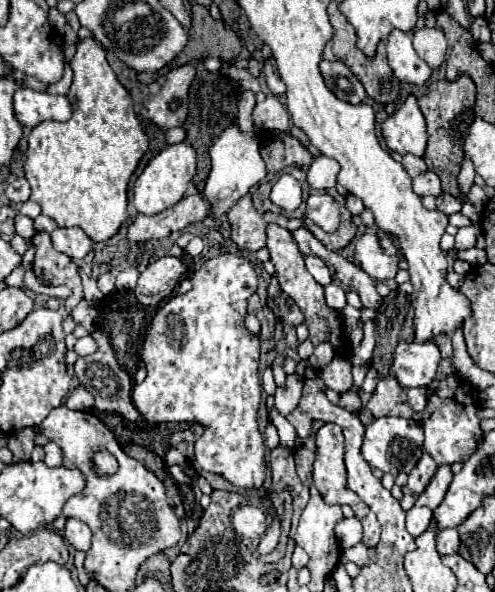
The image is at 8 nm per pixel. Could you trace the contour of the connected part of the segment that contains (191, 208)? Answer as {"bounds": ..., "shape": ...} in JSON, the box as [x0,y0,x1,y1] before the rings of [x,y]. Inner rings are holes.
{"bounds":[129,194,211,240],"shape":[[[201,194],[185,196],[173,208],[167,208],[155,216],[137,214],[133,224],[129,226],[129,240],[155,240],[165,238],[171,232],[183,230],[193,222],[205,220],[211,214],[211,204],[203,200]]]}

